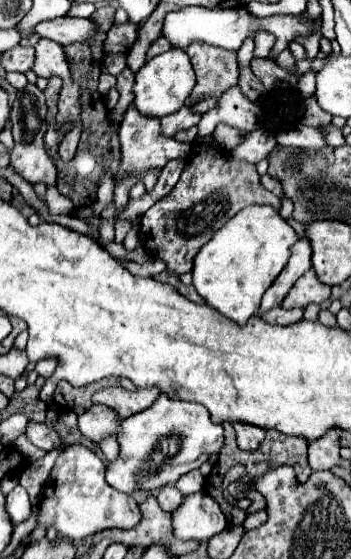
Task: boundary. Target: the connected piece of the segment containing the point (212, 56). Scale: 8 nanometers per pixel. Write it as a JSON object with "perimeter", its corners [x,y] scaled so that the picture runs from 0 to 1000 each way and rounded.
{"perimeter":[[[550,75],[527,86],[550,125],[561,132],[561,150],[544,161],[544,179],[567,172],[630,172],[641,161],[675,150],[681,122],[675,122],[675,93],[635,89],[584,75]]]}

